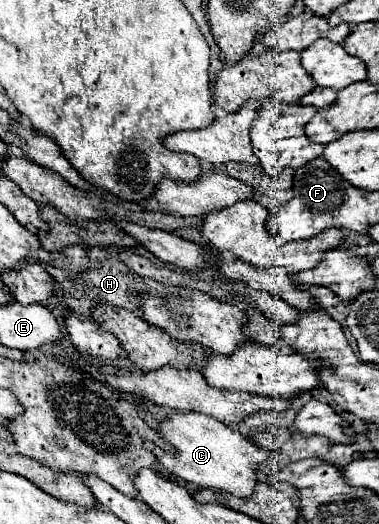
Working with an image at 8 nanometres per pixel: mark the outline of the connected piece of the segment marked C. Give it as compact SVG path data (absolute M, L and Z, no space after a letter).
M185 411L185 413L173 413L167 421L161 423L159 435L175 447L177 453L169 453L163 449L157 449L155 445L147 443L145 447L155 453L159 459L159 465L167 469L169 473L177 475L183 481L195 483L197 487L209 487L217 491L227 491L235 497L251 497L257 485L257 467L259 463L267 461L271 453L265 449L253 445L247 441L237 429L231 429L217 421L215 417L197 413L197 411Z

